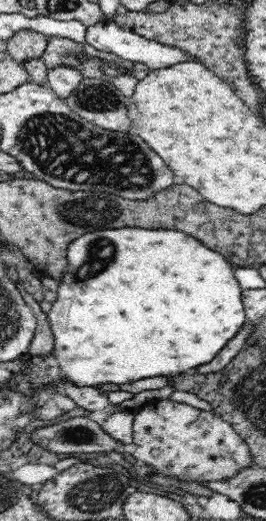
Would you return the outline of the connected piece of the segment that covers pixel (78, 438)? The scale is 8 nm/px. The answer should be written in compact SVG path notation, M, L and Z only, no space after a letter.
M75 417L50 427L36 429L34 441L48 447L54 453L105 453L116 445L125 447L102 431L88 418Z

